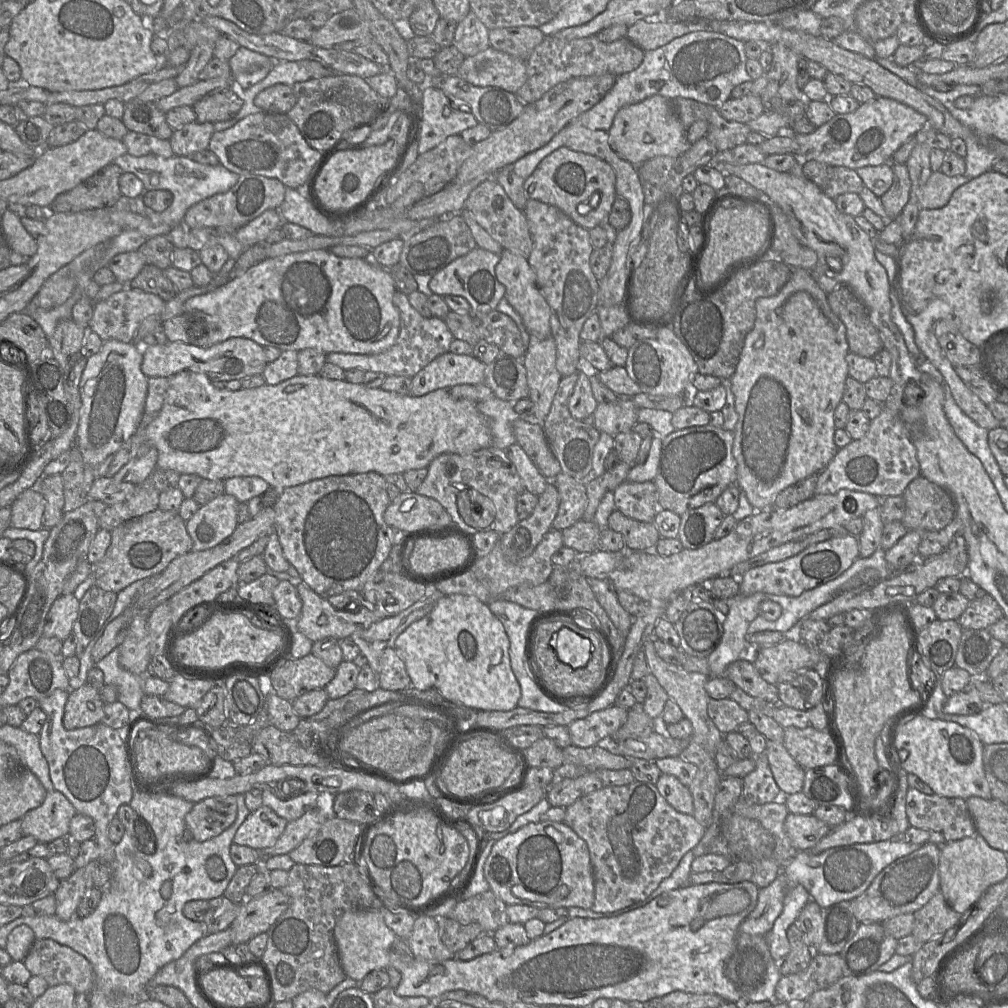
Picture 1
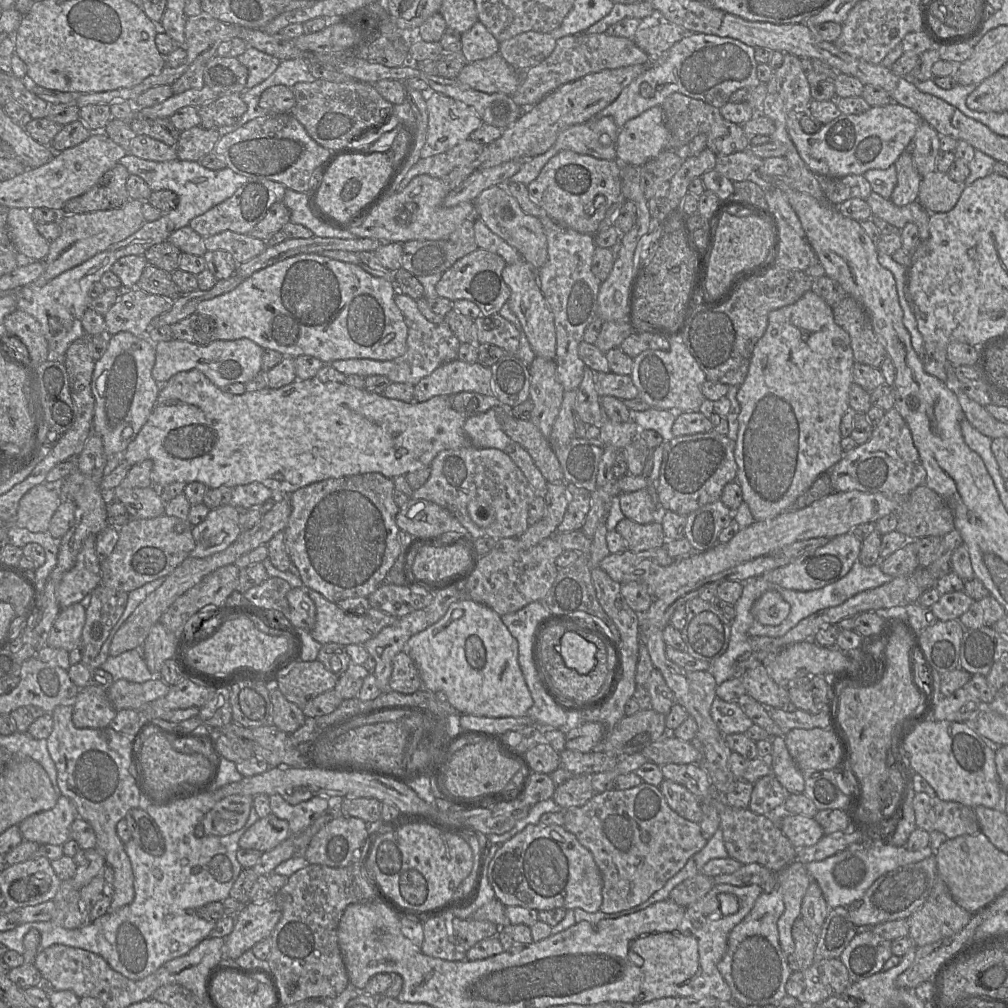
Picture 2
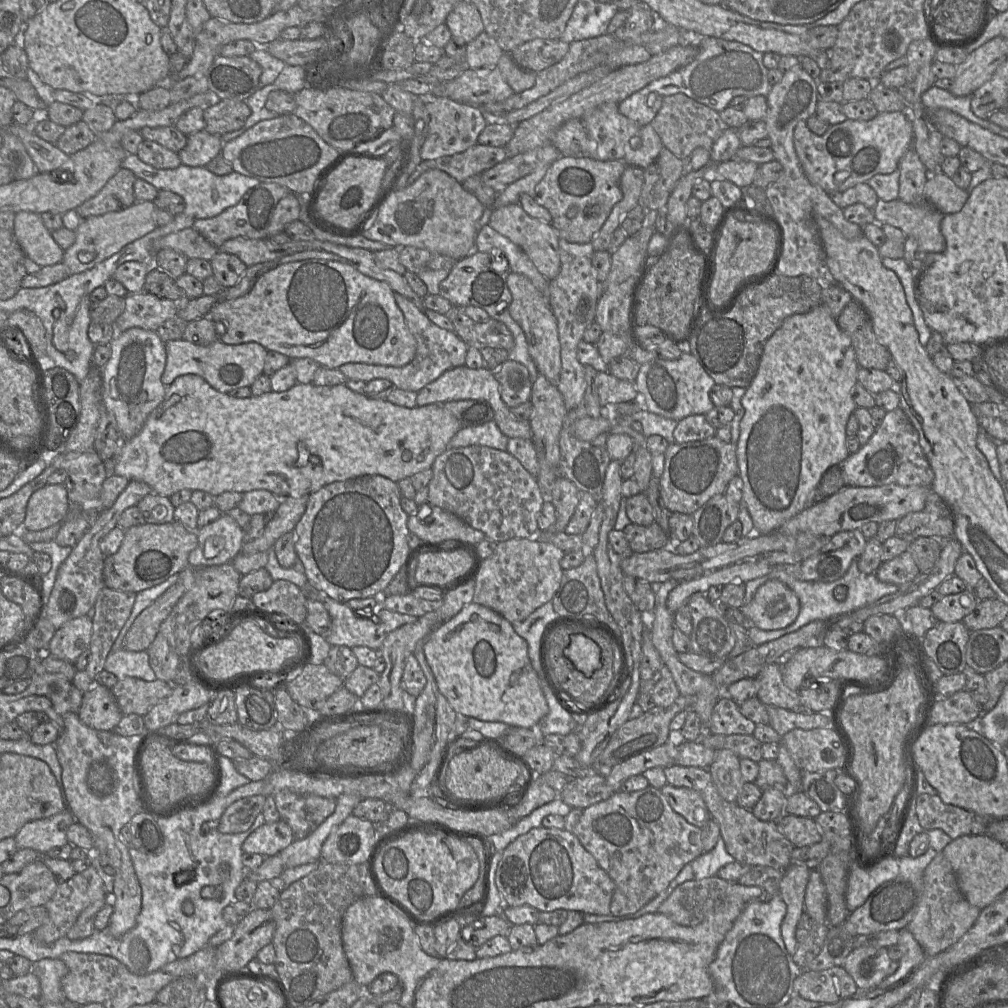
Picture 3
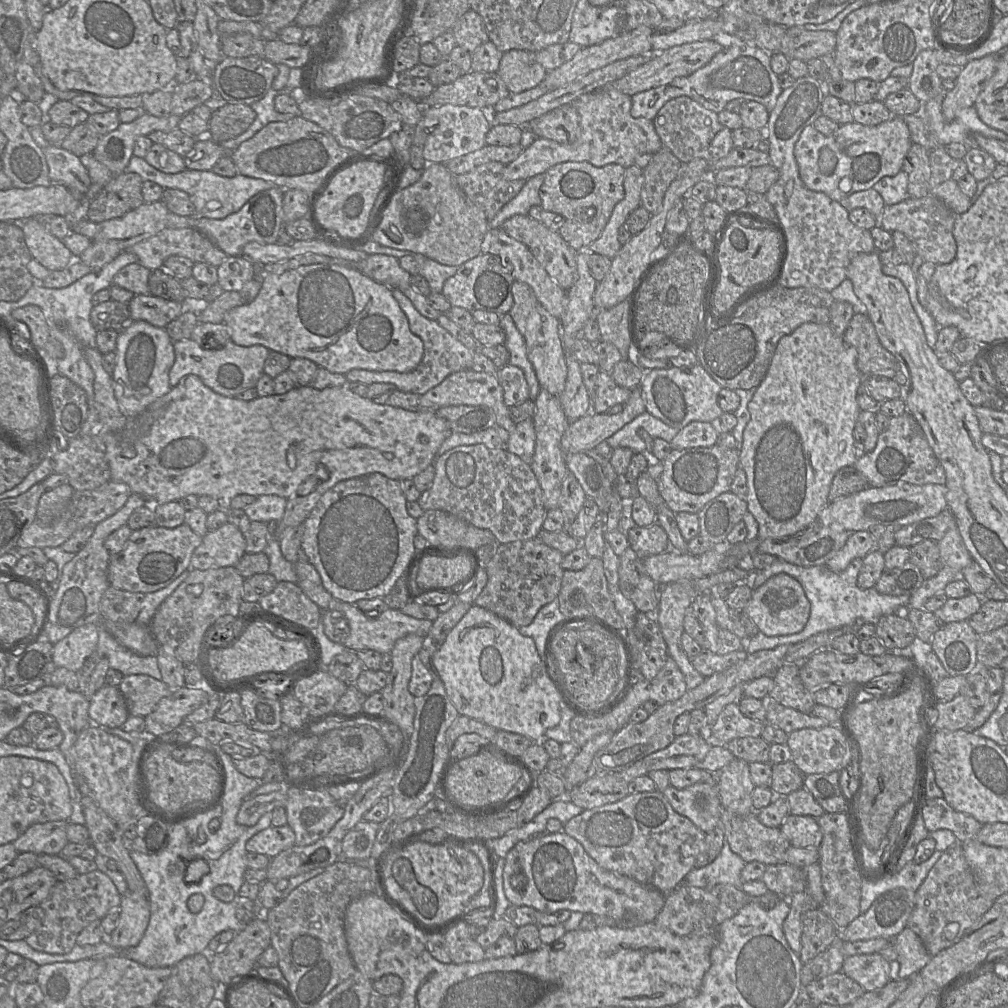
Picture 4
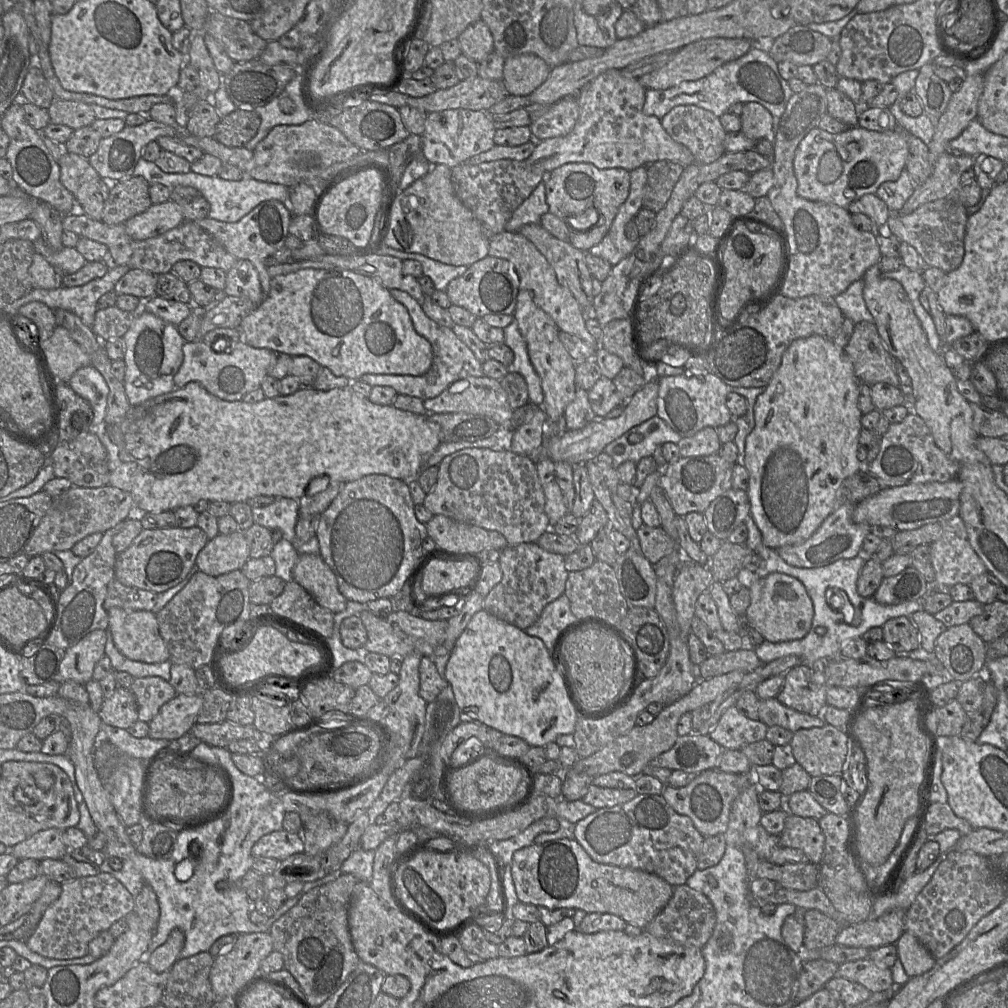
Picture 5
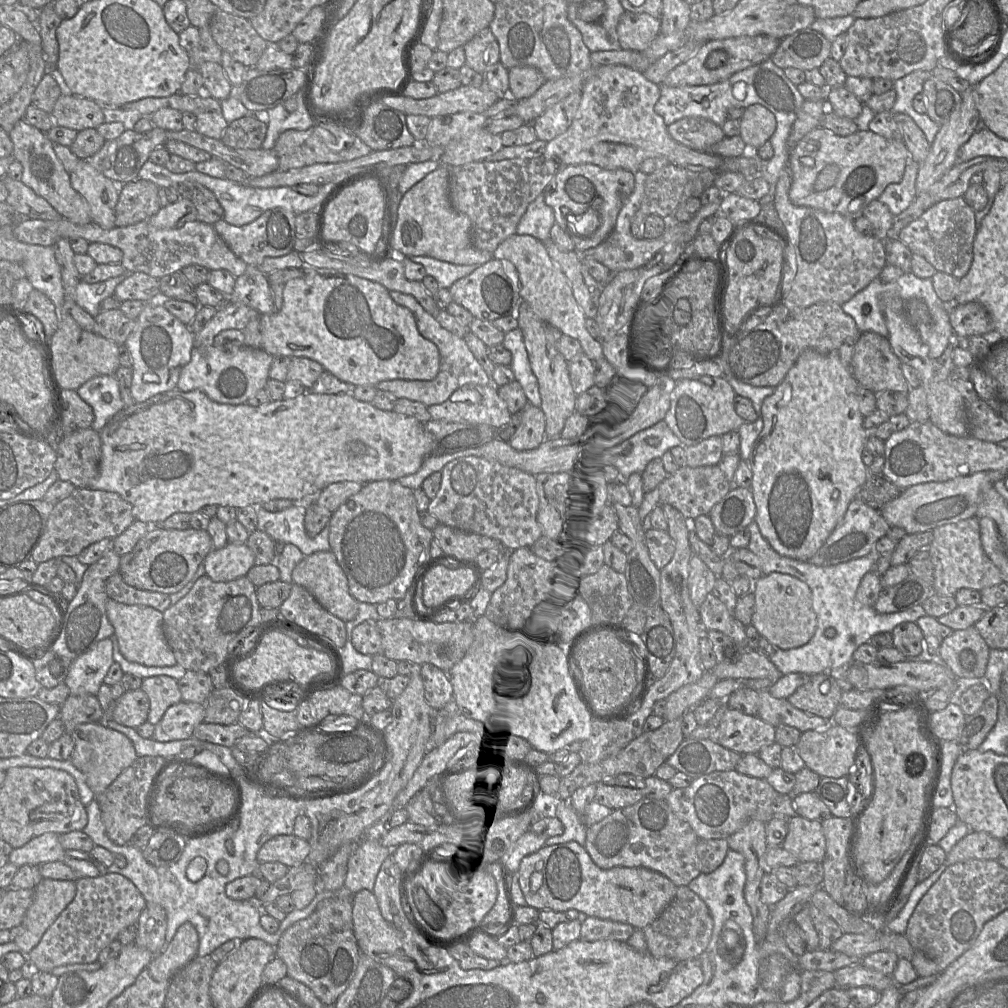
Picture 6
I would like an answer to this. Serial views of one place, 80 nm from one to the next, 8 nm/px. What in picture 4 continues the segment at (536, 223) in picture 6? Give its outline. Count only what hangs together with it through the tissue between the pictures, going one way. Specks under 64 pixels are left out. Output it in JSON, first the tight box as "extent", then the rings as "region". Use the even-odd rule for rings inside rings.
{"extent":[489,174,544,228],"region":[[[537,174],[527,179],[520,192],[489,220],[489,228],[500,228],[508,218],[517,214],[528,215],[531,207],[540,206],[539,191],[543,181],[544,174]]]}

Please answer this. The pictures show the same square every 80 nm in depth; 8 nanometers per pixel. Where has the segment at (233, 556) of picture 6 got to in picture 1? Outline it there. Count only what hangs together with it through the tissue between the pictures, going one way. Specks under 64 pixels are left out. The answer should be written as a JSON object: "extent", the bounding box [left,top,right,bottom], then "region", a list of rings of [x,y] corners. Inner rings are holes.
{"extent":[186,493,238,551],"region":[[[224,493],[200,506],[186,521],[193,551],[210,549],[229,537],[238,525],[237,499]]]}

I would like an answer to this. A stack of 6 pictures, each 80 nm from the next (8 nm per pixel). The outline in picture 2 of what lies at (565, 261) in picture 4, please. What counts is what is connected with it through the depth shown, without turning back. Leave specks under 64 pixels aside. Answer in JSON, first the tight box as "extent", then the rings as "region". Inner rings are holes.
{"extent":[473,185,548,271],"region":[[[494,185],[483,190],[473,201],[476,216],[496,235],[514,247],[530,266],[537,271],[548,259],[547,238],[536,216],[526,214],[517,200],[503,185]]]}

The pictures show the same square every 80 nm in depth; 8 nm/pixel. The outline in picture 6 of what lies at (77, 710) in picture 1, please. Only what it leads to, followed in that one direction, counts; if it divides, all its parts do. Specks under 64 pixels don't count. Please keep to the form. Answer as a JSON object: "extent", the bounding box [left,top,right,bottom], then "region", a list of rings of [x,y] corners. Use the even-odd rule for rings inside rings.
{"extent":[112,689,149,728],"region":[[[141,689],[125,691],[114,702],[112,720],[126,727],[137,728],[147,721],[149,698]]]}

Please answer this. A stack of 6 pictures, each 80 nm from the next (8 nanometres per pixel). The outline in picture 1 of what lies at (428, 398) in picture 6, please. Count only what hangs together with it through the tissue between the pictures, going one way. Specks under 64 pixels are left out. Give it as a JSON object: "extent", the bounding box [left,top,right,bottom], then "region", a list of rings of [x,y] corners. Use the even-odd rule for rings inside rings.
{"extent":[326,291,454,378],"region":[[[396,291],[393,304],[399,311],[400,327],[395,343],[379,354],[351,354],[332,352],[326,355],[330,362],[343,370],[361,369],[363,371],[382,372],[386,376],[405,376],[412,378],[438,356],[450,352],[450,344],[454,339],[445,321],[441,318],[423,317],[409,303],[408,296]]]}

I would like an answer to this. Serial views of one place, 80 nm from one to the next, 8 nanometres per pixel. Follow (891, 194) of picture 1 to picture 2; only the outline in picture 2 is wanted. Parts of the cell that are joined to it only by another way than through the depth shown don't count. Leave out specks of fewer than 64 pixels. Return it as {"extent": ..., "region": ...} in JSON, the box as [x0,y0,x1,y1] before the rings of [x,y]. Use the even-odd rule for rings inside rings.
{"extent":[890,152,922,206],"region":[[[903,152],[895,162],[897,184],[890,200],[897,206],[906,206],[918,201],[922,177],[917,171],[911,152]]]}

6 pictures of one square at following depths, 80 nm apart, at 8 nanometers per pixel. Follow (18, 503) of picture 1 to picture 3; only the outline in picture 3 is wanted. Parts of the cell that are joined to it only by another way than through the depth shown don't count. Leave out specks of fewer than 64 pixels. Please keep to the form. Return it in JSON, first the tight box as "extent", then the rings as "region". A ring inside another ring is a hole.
{"extent":[24,484,69,531],"region":[[[46,484],[35,491],[27,503],[24,530],[40,531],[61,524],[69,512],[69,503],[64,484]]]}

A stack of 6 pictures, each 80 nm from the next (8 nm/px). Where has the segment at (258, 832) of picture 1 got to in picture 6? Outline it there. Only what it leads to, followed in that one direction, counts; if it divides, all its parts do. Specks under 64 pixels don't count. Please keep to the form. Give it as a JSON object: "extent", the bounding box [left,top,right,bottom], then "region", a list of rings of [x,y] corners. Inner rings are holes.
{"extent":[257,835,311,868],"region":[[[279,835],[265,842],[257,853],[259,863],[280,862],[288,868],[307,861],[311,851],[307,840],[294,835]]]}

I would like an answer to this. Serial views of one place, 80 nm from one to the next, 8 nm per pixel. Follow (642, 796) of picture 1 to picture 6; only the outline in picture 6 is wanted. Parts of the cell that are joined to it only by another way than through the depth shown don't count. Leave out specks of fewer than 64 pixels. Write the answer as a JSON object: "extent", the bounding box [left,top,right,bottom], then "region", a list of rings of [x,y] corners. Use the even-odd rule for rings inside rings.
{"extent":[584,796,701,887],"region":[[[645,796],[631,806],[613,810],[603,820],[586,827],[584,848],[599,868],[644,867],[661,873],[678,887],[687,886],[701,874],[700,862],[696,853],[698,840],[699,837],[690,824],[674,814],[666,799]]]}

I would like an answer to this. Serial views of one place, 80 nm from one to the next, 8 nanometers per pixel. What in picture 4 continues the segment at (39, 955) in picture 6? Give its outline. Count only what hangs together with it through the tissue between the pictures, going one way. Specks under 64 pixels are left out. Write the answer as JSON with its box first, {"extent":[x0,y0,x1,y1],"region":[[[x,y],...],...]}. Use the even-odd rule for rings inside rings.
{"extent":[25,870,121,954],"region":[[[99,870],[66,881],[57,882],[47,899],[40,907],[44,918],[40,927],[25,941],[33,949],[48,954],[66,954],[76,946],[76,939],[81,931],[95,920],[101,920],[114,910],[118,910],[121,894],[112,880]]]}

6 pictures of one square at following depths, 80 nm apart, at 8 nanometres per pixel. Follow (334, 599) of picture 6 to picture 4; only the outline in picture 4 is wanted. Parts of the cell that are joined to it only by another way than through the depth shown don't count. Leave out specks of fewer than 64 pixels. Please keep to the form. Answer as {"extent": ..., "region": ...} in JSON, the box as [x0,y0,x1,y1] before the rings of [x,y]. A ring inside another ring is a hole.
{"extent":[294,549,333,610],"region":[[[300,549],[300,558],[294,564],[297,574],[297,585],[306,596],[317,604],[322,610],[329,609],[333,596],[324,588],[321,577],[316,568],[308,561]]]}

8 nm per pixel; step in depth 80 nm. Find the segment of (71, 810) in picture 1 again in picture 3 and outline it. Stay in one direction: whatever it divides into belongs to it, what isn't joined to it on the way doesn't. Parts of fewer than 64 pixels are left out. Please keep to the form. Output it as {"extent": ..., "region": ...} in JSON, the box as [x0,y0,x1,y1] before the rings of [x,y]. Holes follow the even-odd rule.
{"extent":[15,811,75,854],"region":[[[64,811],[48,818],[27,822],[15,835],[18,849],[29,848],[40,854],[68,843],[67,832],[75,822],[71,811]]]}

